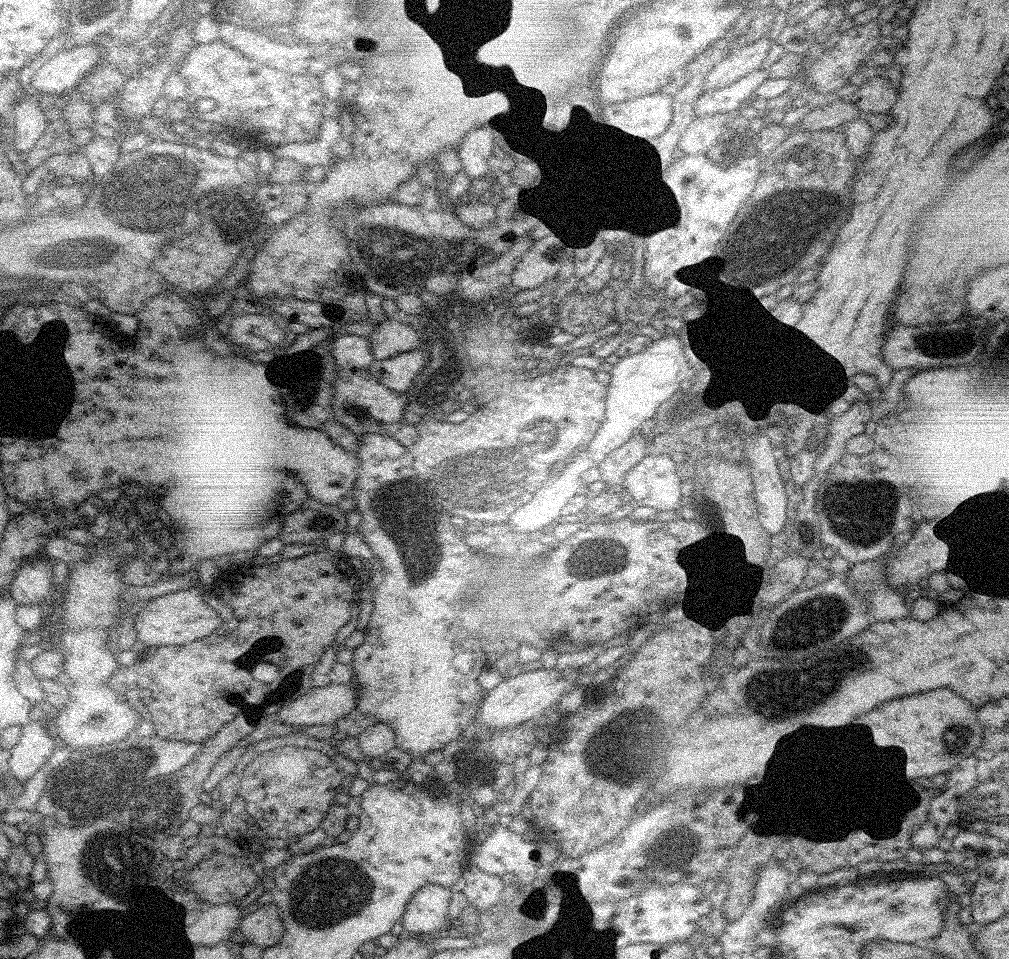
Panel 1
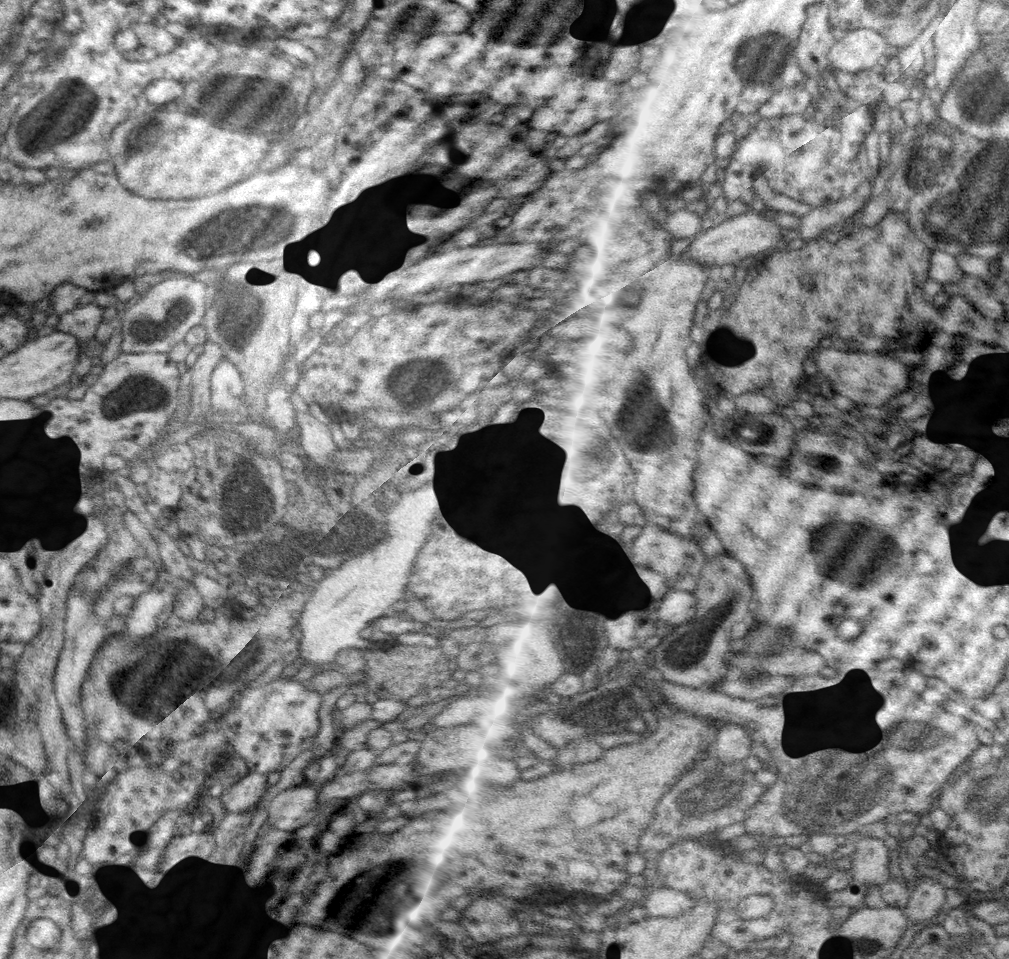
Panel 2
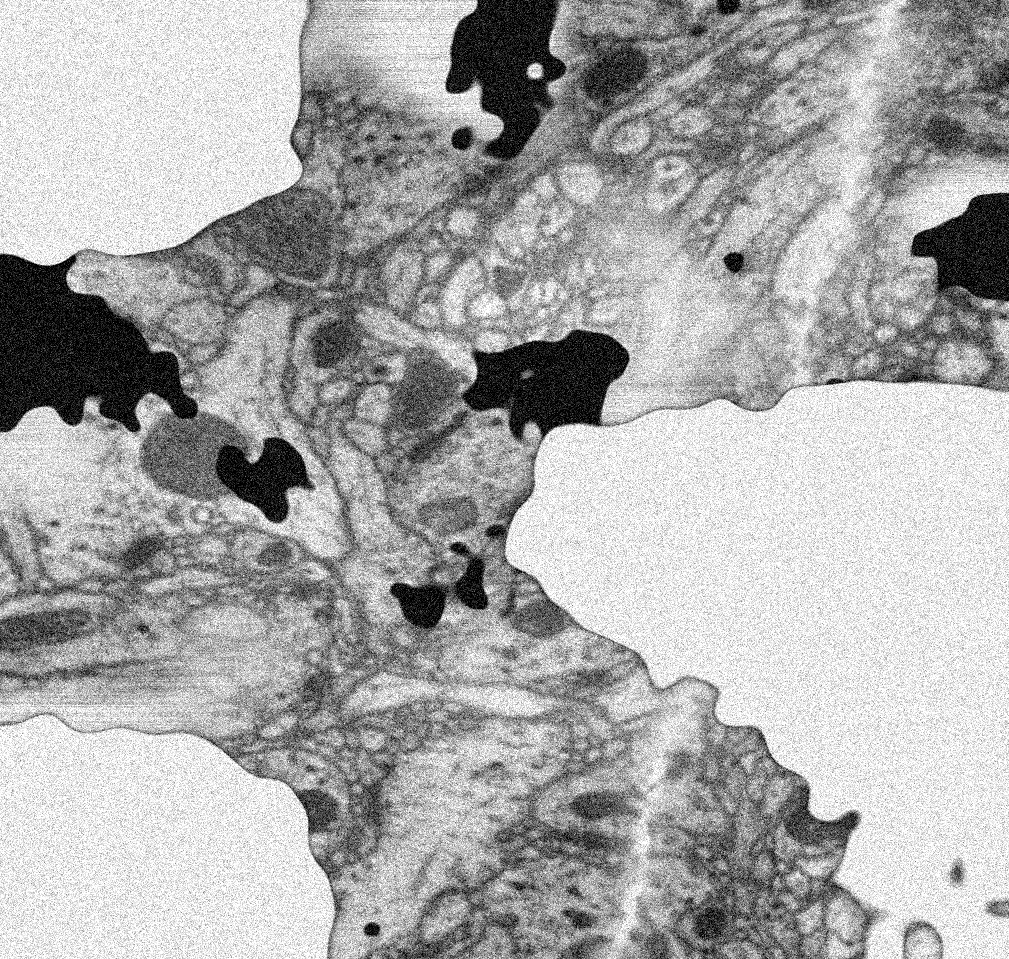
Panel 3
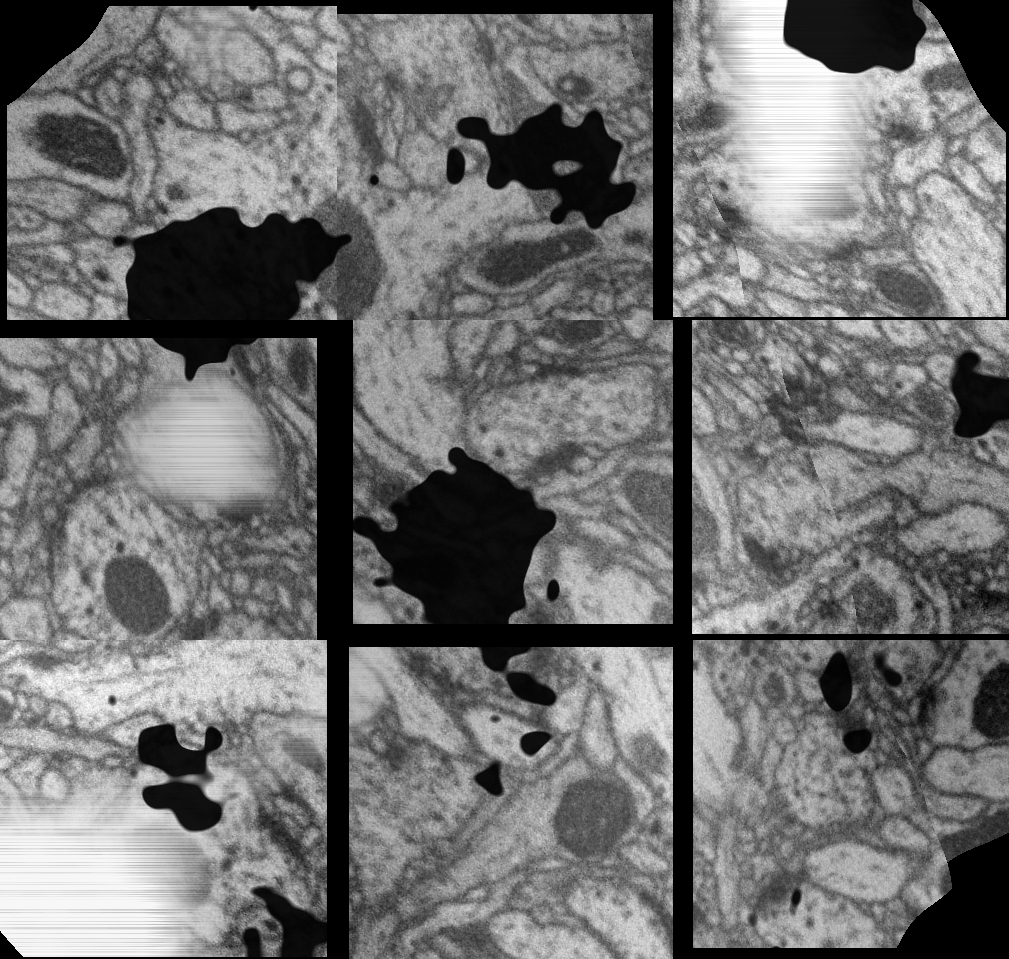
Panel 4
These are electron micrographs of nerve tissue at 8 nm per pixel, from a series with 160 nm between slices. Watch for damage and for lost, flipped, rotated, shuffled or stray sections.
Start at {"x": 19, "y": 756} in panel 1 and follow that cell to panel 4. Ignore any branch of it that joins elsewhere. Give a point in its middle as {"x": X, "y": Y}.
{"x": 62, "y": 303}

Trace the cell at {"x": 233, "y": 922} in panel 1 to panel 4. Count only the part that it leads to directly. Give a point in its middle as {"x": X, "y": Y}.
{"x": 23, "y": 621}

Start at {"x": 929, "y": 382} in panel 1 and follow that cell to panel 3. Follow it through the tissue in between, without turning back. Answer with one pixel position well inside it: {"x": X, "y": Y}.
{"x": 961, "y": 365}

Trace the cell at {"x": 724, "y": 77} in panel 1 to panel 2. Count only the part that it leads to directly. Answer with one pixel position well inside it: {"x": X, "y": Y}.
{"x": 179, "y": 852}

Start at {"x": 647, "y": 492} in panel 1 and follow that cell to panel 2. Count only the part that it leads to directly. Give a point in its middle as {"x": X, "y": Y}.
{"x": 317, "y": 442}

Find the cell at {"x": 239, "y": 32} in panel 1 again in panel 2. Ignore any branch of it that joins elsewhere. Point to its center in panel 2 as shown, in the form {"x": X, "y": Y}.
{"x": 663, "y": 901}

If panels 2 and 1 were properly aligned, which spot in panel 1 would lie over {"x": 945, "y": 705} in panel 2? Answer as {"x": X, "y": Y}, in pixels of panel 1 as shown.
{"x": 62, "y": 284}

